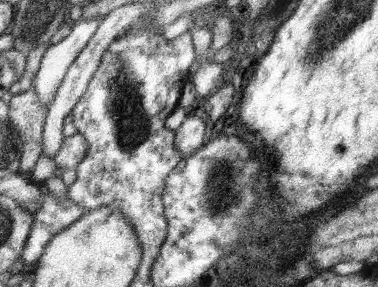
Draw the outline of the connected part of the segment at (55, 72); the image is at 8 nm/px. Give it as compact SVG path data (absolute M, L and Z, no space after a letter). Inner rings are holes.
M80 17L73 23L71 32L60 42L54 43L44 51L40 69L34 77L32 89L37 94L38 102L48 108L54 100L57 88L67 75L68 69L88 44L90 38L104 18Z

